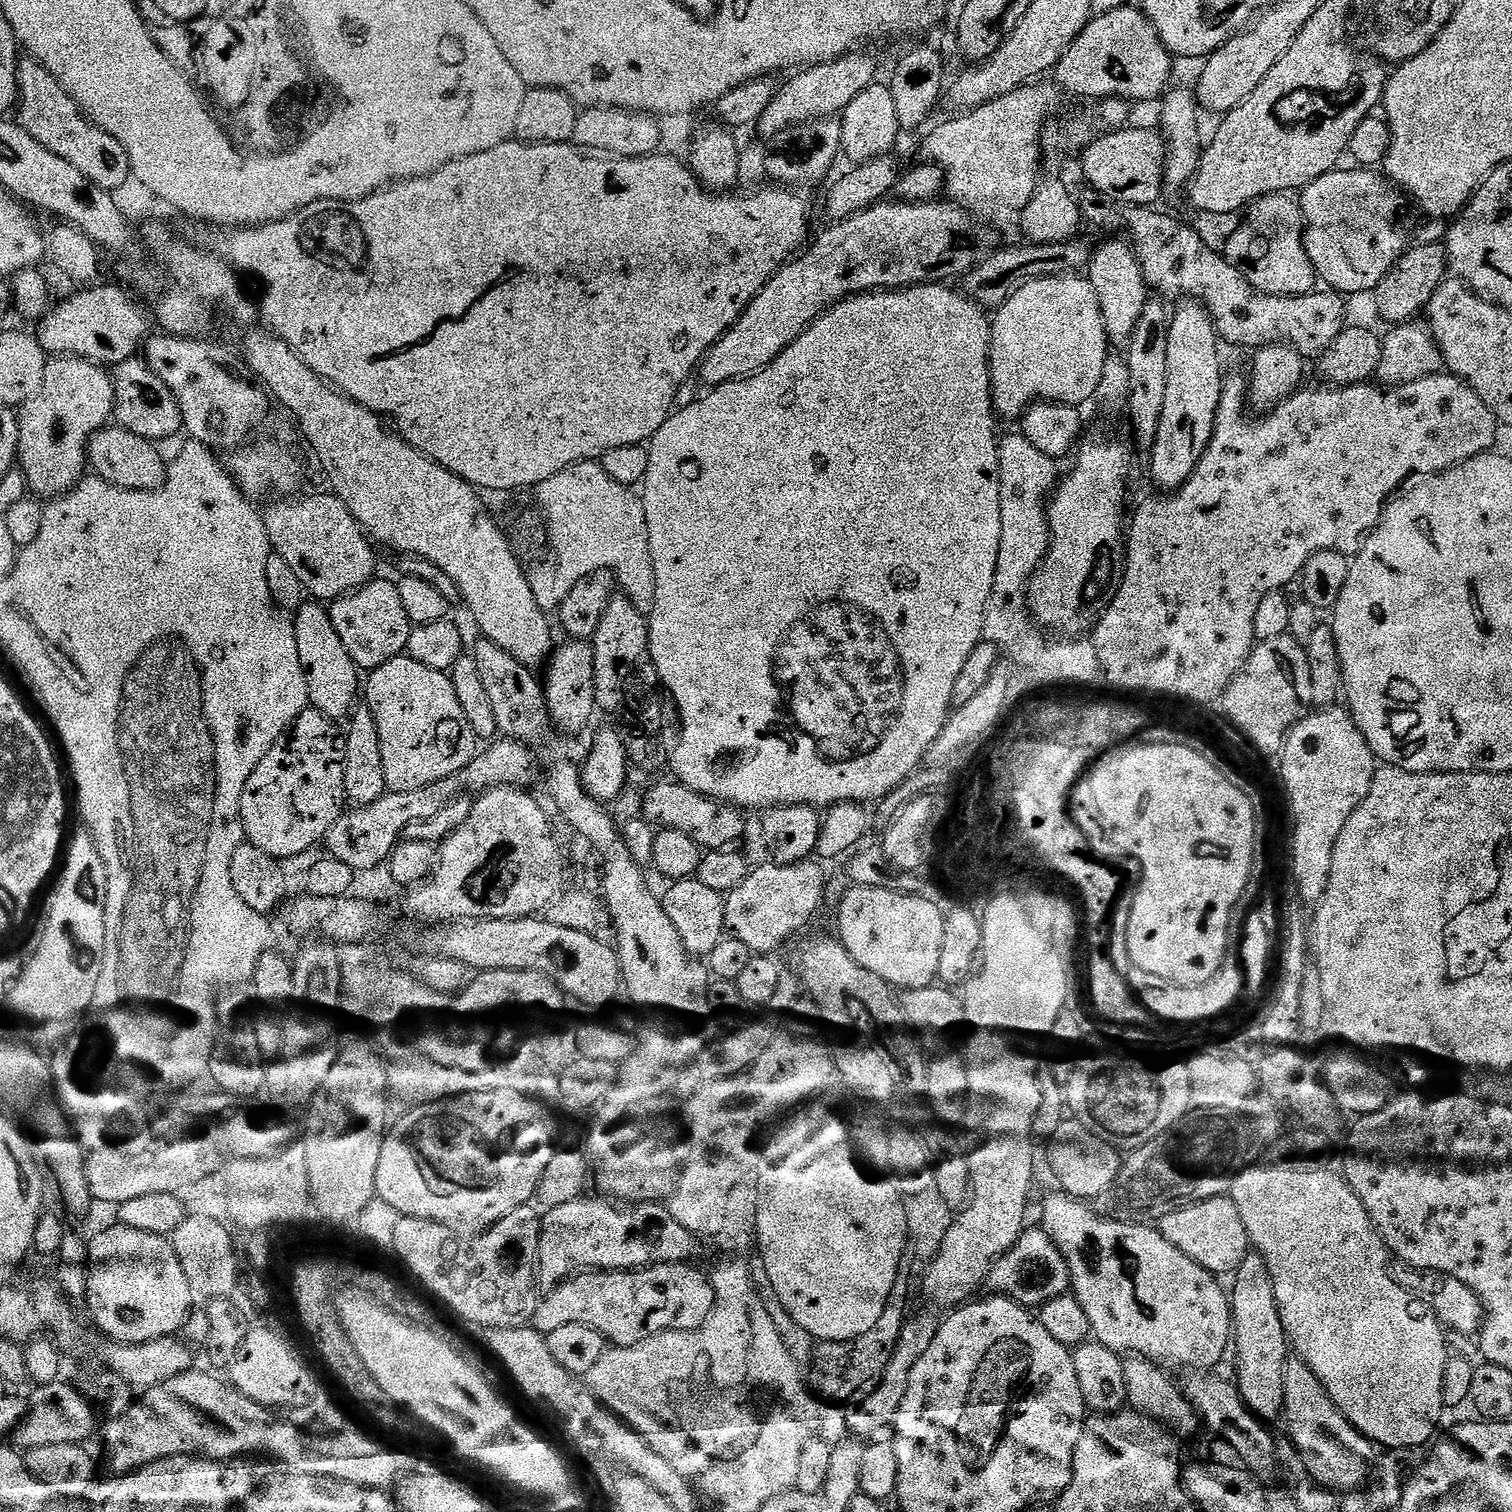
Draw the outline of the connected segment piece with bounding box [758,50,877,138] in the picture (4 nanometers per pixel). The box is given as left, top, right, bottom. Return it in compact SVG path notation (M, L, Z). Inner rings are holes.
M853 50L836 60L813 64L797 71L783 85L779 85L776 97L766 106L758 129L765 138L777 136L782 130L793 128L796 124L804 124L808 120L836 118L844 113L846 106L862 94L877 79L876 60L864 50ZM800 72L800 73L799 73Z

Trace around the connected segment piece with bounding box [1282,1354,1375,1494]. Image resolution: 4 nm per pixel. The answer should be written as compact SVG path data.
M1289 1355L1286 1368L1282 1370L1282 1394L1284 1395L1284 1410L1282 1420L1288 1423L1288 1436L1295 1455L1301 1458L1309 1476L1317 1487L1343 1494L1361 1489L1371 1477L1375 1454L1374 1445L1362 1435L1353 1424L1334 1406L1326 1394L1322 1382L1318 1381L1314 1372L1302 1362L1299 1356Z

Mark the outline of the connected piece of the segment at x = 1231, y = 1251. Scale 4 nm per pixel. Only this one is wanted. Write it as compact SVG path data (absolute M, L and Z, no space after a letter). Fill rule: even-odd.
M1228 1194L1191 1204L1182 1210L1174 1210L1158 1221L1158 1227L1170 1246L1178 1246L1186 1258L1198 1262L1198 1266L1213 1274L1235 1273L1237 1266L1250 1254L1246 1226L1242 1226L1238 1206L1234 1206Z

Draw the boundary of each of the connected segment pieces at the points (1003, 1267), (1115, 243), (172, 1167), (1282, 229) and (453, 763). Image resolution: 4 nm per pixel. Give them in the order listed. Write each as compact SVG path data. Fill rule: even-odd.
M1028 1226L1018 1238L1018 1242L1014 1242L1014 1246L1010 1246L1010 1250L1006 1254L1002 1254L992 1263L992 1268L988 1272L986 1288L989 1293L1004 1296L1006 1299L1020 1304L1023 1308L1036 1310L1047 1300L1063 1296L1069 1291L1068 1263L1064 1261L1058 1246L1050 1239L1043 1227L1032 1228L1032 1226Z
M1124 238L1106 241L1097 252L1095 249L1091 253L1086 265L1086 279L1094 286L1094 294L1098 294L1098 306L1102 310L1109 341L1113 345L1127 345L1128 339L1134 334L1134 326L1138 318L1142 318L1142 310L1150 299L1150 287L1144 280L1143 268L1135 248Z
M188 1136L185 1140L153 1139L146 1150L130 1152L113 1146L106 1150L88 1152L86 1156L86 1182L93 1201L118 1206L145 1194L179 1194L184 1186L193 1185L215 1173L221 1163L221 1153L211 1139L199 1140ZM216 1148L217 1152L216 1153ZM220 1155L220 1156L219 1156Z
M1273 194L1261 196L1253 200L1243 213L1244 224L1240 224L1232 232L1228 245L1222 248L1223 255L1246 276L1250 286L1266 295L1300 296L1313 291L1317 287L1318 277L1304 245L1304 213L1300 205L1291 195Z
M401 654L390 658L390 662L371 669L366 676L366 692L367 688L366 707L374 714L374 722L378 722L382 770L386 774L389 792L418 790L422 786L430 786L434 782L450 778L477 756L478 737L474 730L470 730L466 714L462 714L462 705L458 702L458 694L454 694L449 673L430 670L430 666L422 666L422 662L414 662L414 658Z

